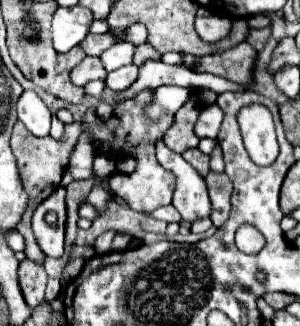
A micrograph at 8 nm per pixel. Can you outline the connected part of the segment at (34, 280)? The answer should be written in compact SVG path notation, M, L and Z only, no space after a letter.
M25 258L19 264L19 284L25 296L25 302L35 308L45 300L45 284L47 284L47 272L43 264L35 264L33 260Z

